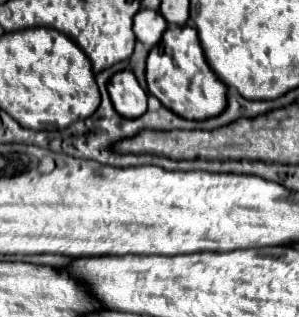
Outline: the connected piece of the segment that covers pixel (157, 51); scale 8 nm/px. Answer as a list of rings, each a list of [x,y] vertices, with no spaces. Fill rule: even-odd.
[[[169,25],[147,57],[147,87],[173,113],[185,119],[207,119],[225,107],[227,85],[209,69],[191,25]]]

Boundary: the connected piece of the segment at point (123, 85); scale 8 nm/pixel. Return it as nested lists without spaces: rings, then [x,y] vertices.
[[[125,69],[115,73],[107,89],[111,95],[113,107],[123,117],[139,117],[147,111],[147,93],[141,89],[133,71]]]

